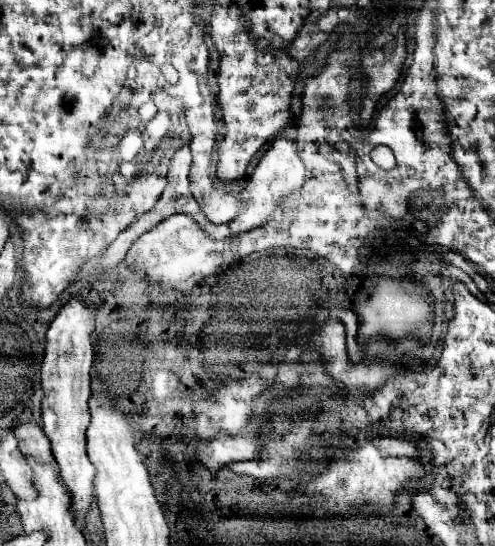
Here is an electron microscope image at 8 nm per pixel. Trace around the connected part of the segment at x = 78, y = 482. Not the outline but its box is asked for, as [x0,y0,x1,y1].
[41,297,95,521]

